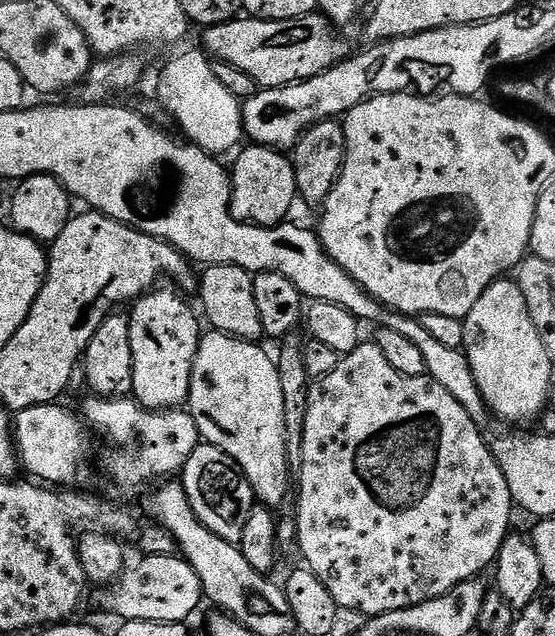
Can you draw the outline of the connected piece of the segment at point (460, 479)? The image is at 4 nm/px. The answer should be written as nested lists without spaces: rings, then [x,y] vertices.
[[[376,342],[361,343],[354,352],[338,359],[335,370],[331,370],[331,374],[327,374],[322,380],[312,381],[307,402],[307,422],[303,430],[303,458],[299,475],[301,475],[301,497],[298,498],[297,509],[295,509],[297,517],[296,547],[301,548],[301,556],[306,560],[302,561],[307,565],[309,571],[317,575],[319,582],[323,582],[323,586],[327,586],[327,590],[331,590],[331,598],[335,598],[338,608],[359,610],[367,618],[387,614],[391,610],[407,610],[407,606],[419,606],[419,602],[431,602],[433,598],[447,594],[447,590],[459,586],[459,582],[478,579],[482,574],[485,574],[481,572],[487,571],[488,568],[490,571],[491,566],[496,565],[497,555],[501,553],[503,542],[511,534],[509,523],[513,520],[513,512],[515,513],[513,495],[507,486],[507,478],[503,474],[503,470],[497,464],[497,459],[493,457],[493,451],[489,449],[486,433],[475,426],[471,414],[467,414],[467,410],[463,410],[463,406],[459,406],[459,402],[455,402],[453,395],[447,394],[447,390],[443,390],[443,386],[439,386],[439,382],[435,382],[429,375],[404,376],[399,374],[399,370],[395,370],[395,366],[391,366],[391,362],[387,362],[387,358],[383,358],[383,350],[379,350]]]

